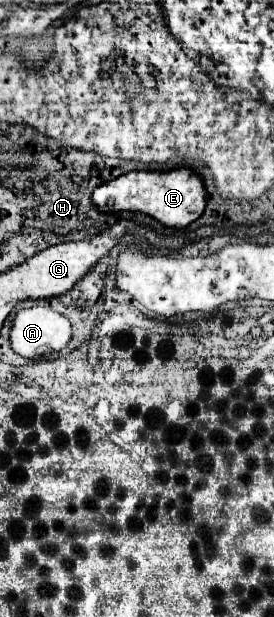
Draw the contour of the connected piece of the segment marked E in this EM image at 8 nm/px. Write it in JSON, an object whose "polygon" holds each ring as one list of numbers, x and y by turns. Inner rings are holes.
{"polygon":[[170,170,170,172,128,172,110,182,100,184,92,192,92,204,100,212,140,212,152,216,162,226,168,228,186,228,192,224,206,206,206,190,202,180,186,170]]}

